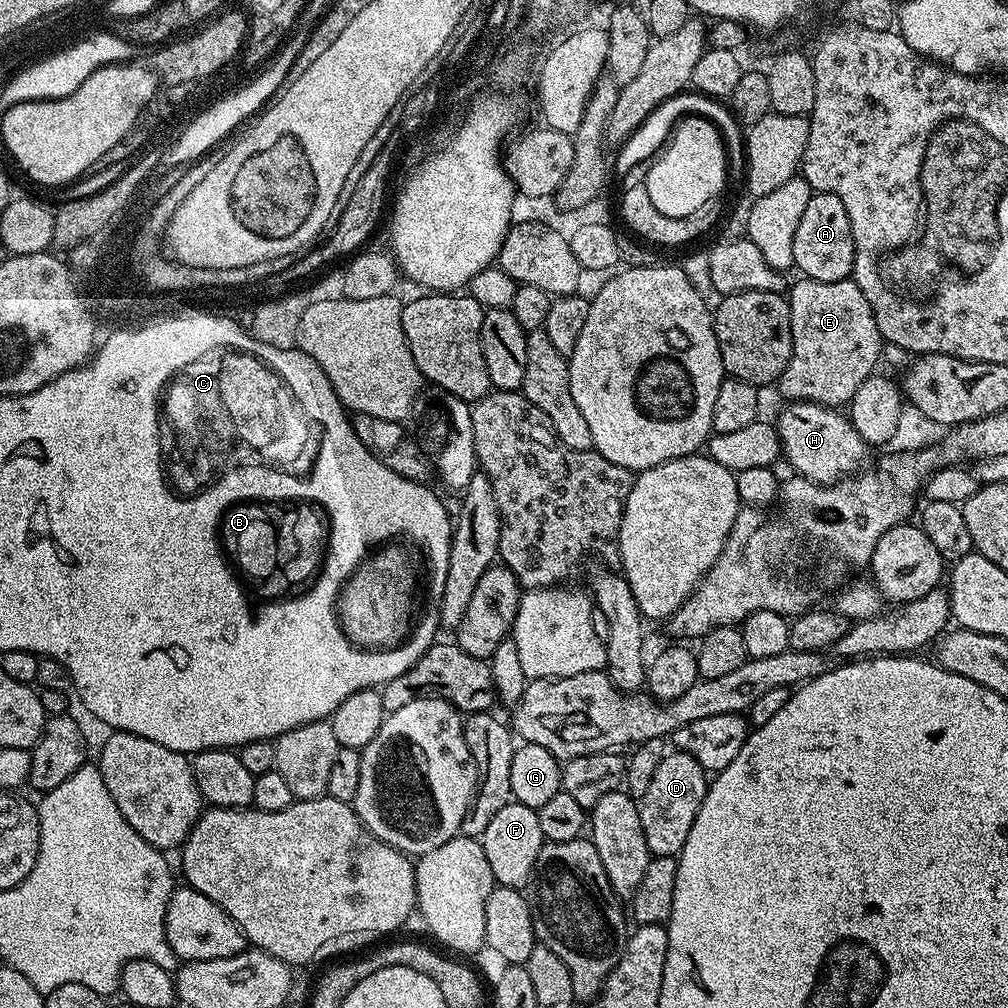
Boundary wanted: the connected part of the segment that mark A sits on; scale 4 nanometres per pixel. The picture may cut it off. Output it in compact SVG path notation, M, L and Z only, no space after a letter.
M813 192L810 203L798 221L798 230L794 233L794 265L801 268L809 280L818 282L838 282L852 276L852 267L856 257L854 234L850 230L850 218L846 206L834 194Z

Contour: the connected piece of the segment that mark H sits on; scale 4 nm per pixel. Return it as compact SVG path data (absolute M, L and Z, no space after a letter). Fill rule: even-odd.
M788 402L783 405L774 427L780 433L782 456L805 481L817 486L831 486L859 471L869 463L869 445L854 430L852 421L843 411L824 404Z

